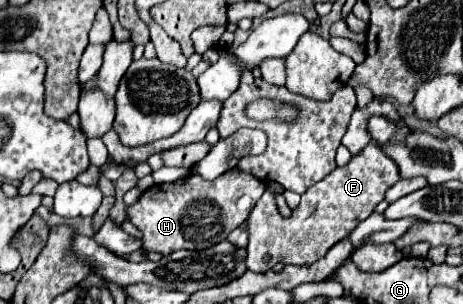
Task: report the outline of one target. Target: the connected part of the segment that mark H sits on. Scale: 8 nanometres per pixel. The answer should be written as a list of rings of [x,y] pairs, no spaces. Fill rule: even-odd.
[[[226,171],[220,177],[206,181],[198,173],[190,173],[176,183],[154,185],[128,207],[128,219],[142,231],[142,243],[148,251],[170,255],[178,249],[208,249],[228,237],[232,229],[242,225],[256,201],[262,197],[264,185],[260,179],[242,173]]]

